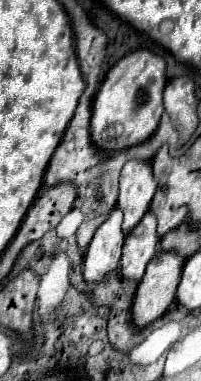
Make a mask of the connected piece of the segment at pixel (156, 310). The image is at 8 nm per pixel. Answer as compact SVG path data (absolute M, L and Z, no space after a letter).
M173 250L159 252L153 262L149 262L133 300L135 326L147 326L167 312L175 300L183 262L185 260Z

